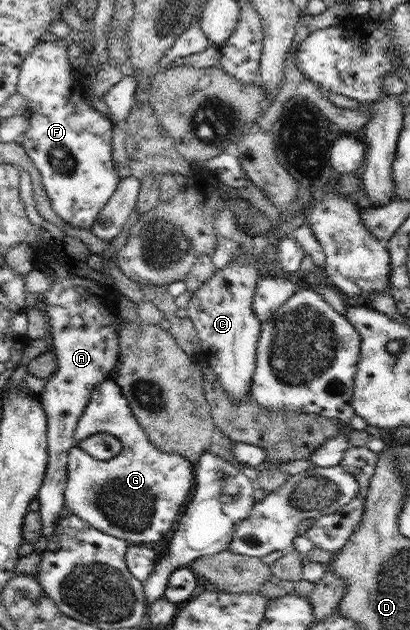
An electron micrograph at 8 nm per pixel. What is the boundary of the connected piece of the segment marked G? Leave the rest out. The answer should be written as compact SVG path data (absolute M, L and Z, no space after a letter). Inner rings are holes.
M113 377L103 379L91 392L74 437L77 443L69 450L64 491L66 512L77 515L103 533L131 544L163 539L184 513L194 491L195 466L191 461L179 453L161 451L149 441ZM101 432L114 435L122 443L120 453L107 461L92 457L78 445L82 439Z

